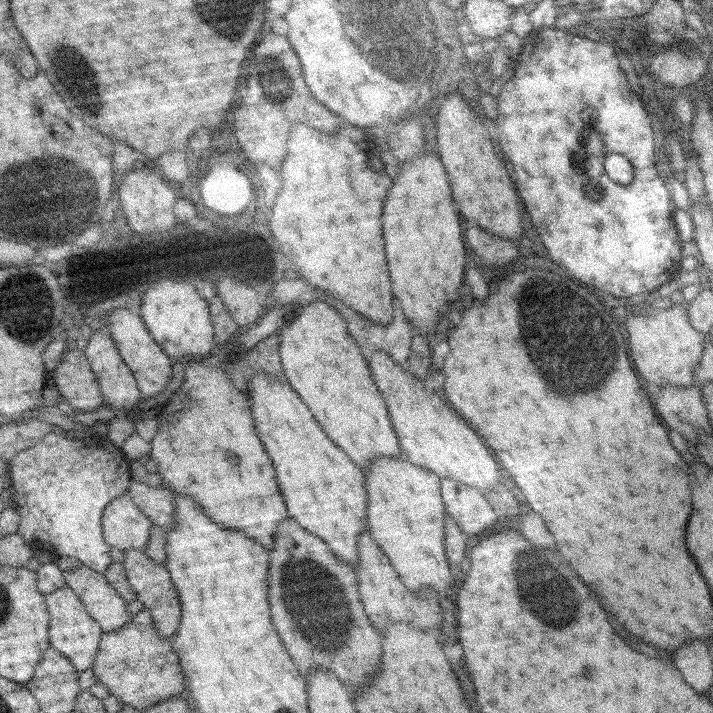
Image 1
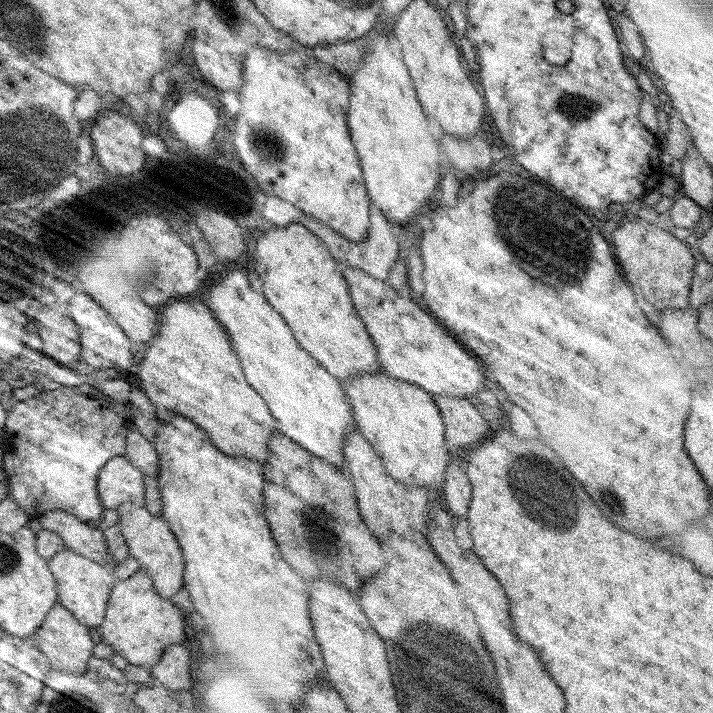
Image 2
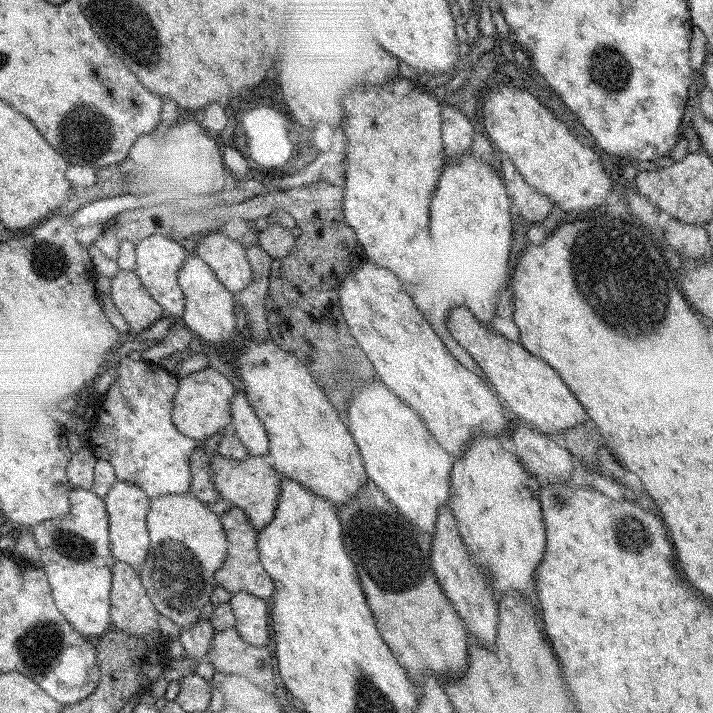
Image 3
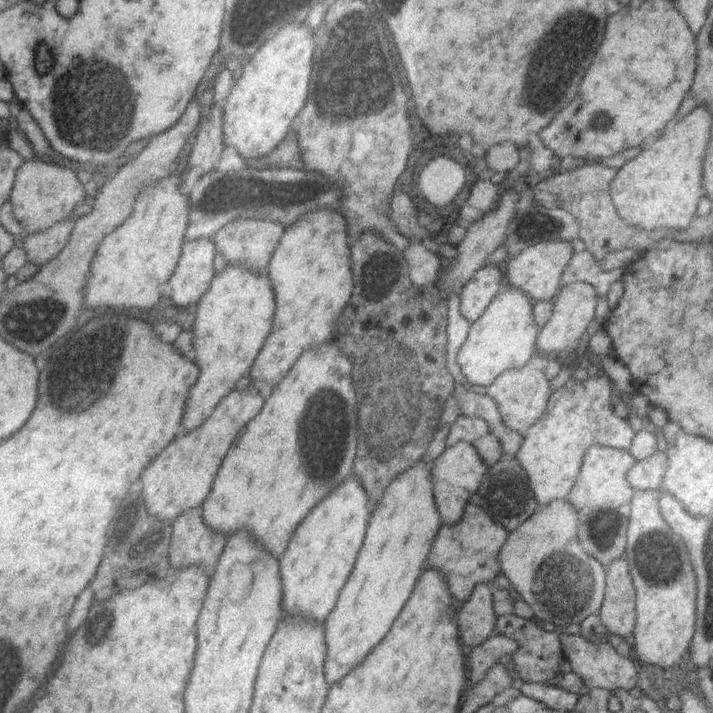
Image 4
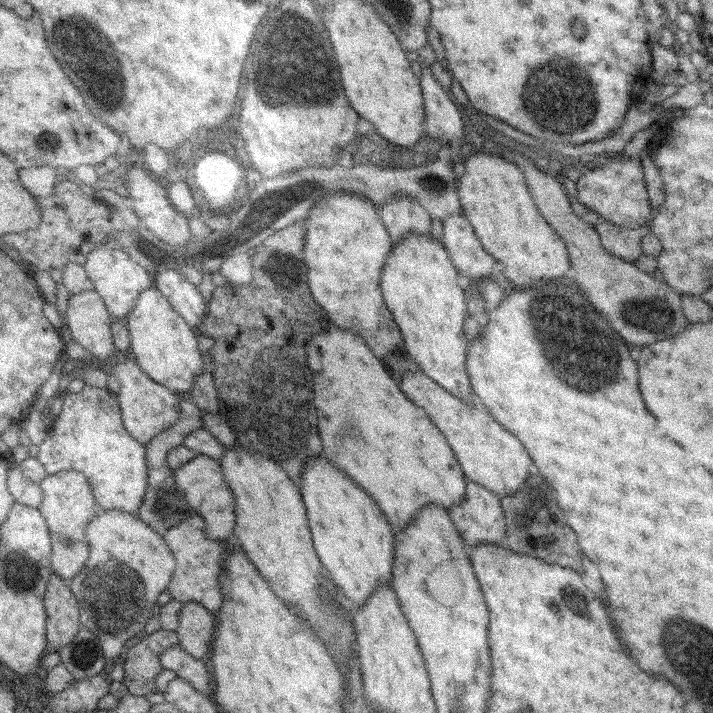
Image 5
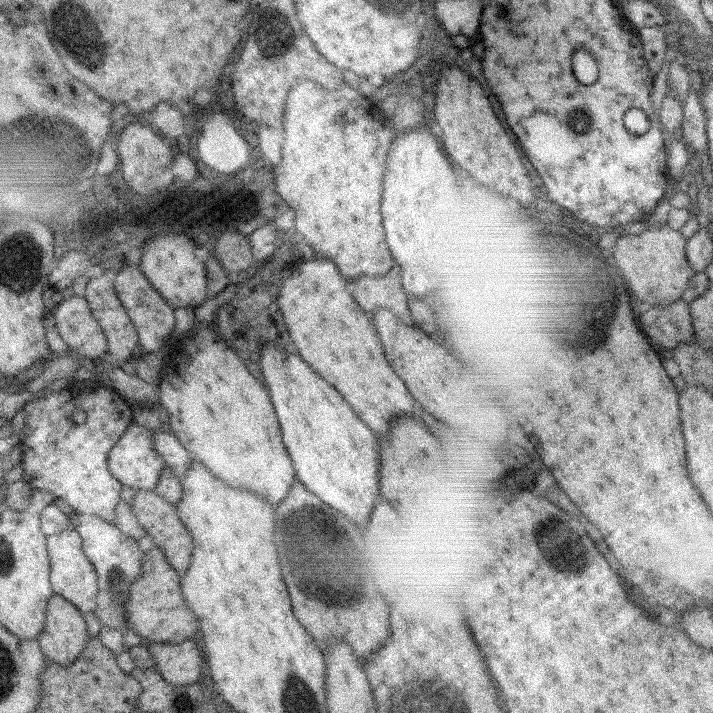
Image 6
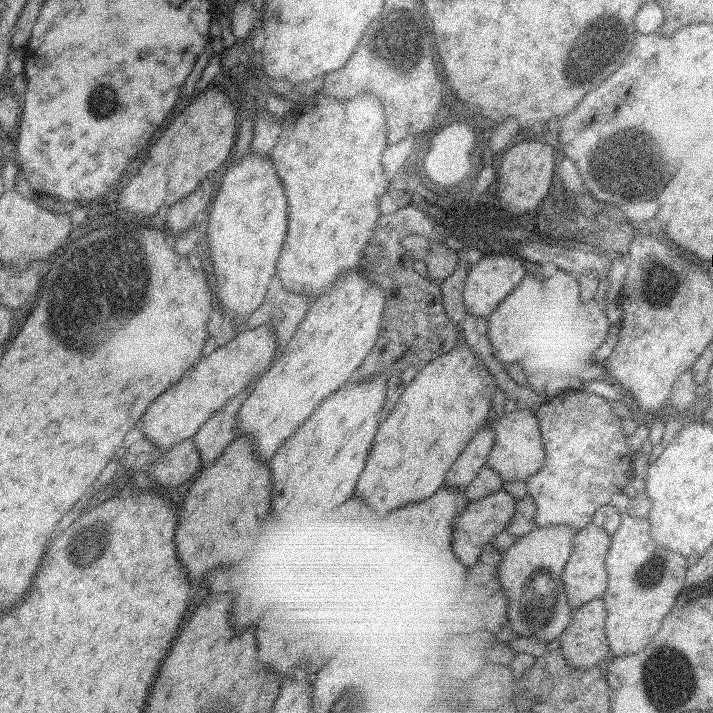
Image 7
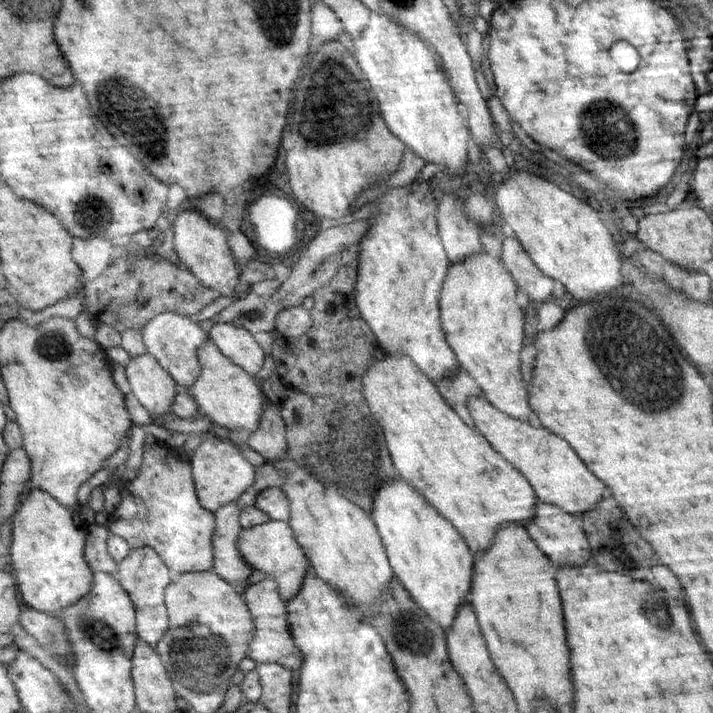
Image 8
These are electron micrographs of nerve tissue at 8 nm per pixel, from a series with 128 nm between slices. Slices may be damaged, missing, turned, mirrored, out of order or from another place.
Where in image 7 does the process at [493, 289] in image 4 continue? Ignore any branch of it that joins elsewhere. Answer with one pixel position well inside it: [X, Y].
[488, 283]

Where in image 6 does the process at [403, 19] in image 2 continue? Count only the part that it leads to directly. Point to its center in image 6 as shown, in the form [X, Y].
[475, 140]

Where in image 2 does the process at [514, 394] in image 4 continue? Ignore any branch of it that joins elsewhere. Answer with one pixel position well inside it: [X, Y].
[122, 483]

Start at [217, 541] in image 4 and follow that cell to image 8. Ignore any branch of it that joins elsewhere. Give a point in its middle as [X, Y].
[561, 537]

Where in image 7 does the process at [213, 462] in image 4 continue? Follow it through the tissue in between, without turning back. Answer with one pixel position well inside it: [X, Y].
[188, 404]

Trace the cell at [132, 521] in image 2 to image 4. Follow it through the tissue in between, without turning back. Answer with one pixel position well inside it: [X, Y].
[455, 476]

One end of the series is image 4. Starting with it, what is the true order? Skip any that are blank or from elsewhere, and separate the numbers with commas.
4, 5, 8, 3, 7, 6, 1, 2

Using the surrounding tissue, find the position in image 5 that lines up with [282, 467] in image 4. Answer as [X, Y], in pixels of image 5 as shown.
[392, 467]

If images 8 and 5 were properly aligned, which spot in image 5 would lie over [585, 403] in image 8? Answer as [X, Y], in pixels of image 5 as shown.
[515, 369]

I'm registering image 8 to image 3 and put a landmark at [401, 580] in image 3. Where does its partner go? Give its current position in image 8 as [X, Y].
[417, 648]

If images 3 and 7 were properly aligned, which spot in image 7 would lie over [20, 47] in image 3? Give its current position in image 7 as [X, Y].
[697, 84]

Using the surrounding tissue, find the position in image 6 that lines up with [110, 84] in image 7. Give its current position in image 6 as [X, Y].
[566, 99]

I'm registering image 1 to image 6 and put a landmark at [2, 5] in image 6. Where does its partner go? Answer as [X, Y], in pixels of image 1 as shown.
[10, 60]

